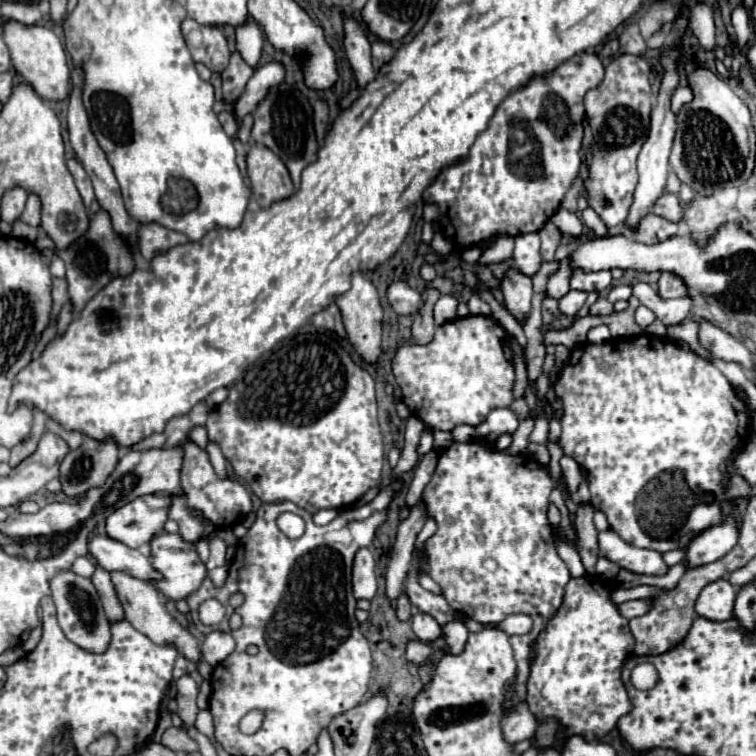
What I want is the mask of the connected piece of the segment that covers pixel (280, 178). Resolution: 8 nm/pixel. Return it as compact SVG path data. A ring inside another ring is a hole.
M253 144L247 152L247 174L253 198L261 208L267 208L295 192L289 170L281 158L261 144Z

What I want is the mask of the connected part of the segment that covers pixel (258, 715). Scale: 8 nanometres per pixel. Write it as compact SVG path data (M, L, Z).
M261 710L249 712L249 716L245 716L245 718L241 720L241 724L239 724L241 732L245 732L245 734L257 732L257 730L261 728L261 724L263 724L263 718L265 718L265 712L261 712Z

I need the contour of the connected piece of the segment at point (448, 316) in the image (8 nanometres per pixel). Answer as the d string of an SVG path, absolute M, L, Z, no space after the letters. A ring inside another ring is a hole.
M441 296L435 304L435 320L437 324L445 324L455 318L457 310L457 298L455 296Z

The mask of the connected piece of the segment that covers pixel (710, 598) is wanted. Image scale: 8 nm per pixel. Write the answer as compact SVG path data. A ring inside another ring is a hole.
M715 580L713 584L707 584L701 590L695 602L695 612L707 620L729 620L733 618L735 594L737 592L729 584L729 580Z

